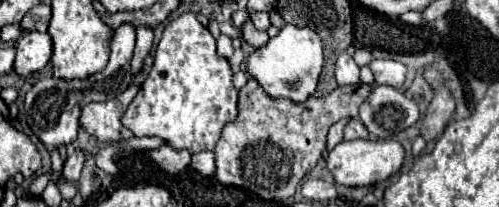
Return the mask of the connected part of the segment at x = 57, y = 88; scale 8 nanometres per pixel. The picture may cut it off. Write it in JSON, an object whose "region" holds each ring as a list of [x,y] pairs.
{"region":[[[122,24],[112,38],[112,54],[110,54],[108,66],[102,72],[96,72],[84,80],[42,78],[28,90],[26,100],[24,100],[26,122],[32,128],[32,132],[44,142],[44,146],[48,150],[76,140],[76,134],[80,128],[80,114],[86,104],[112,100],[114,96],[120,96],[132,84],[130,60],[132,60],[132,52],[134,52],[134,40],[136,40],[134,26]]]}

